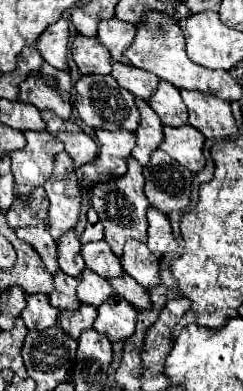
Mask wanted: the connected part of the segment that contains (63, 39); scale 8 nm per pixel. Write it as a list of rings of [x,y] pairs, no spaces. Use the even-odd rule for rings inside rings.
[[[59,19],[57,23],[49,25],[49,29],[45,29],[45,33],[41,33],[41,37],[37,39],[37,49],[41,53],[41,57],[53,65],[55,69],[61,71],[69,71],[69,63],[67,63],[67,49],[69,47],[69,25],[67,19]]]

